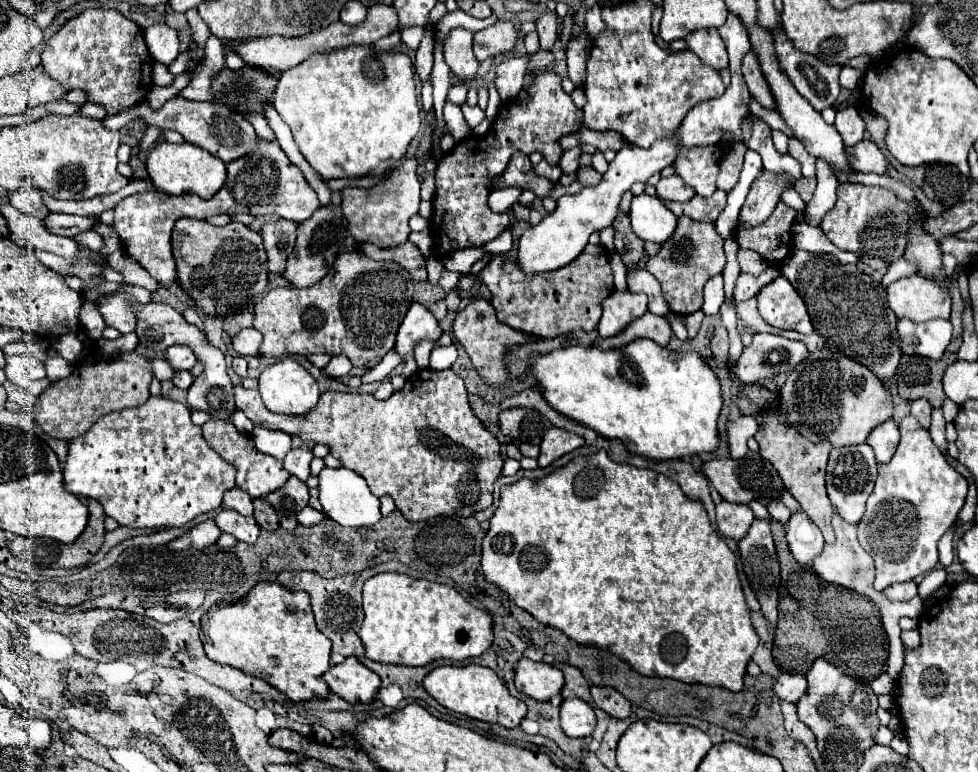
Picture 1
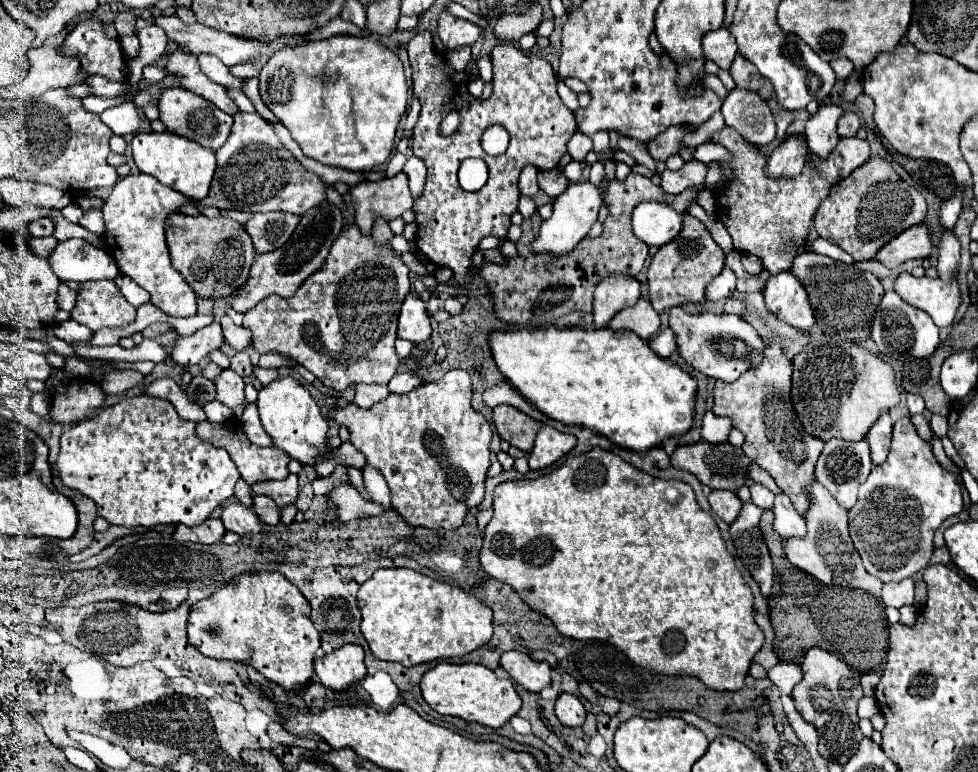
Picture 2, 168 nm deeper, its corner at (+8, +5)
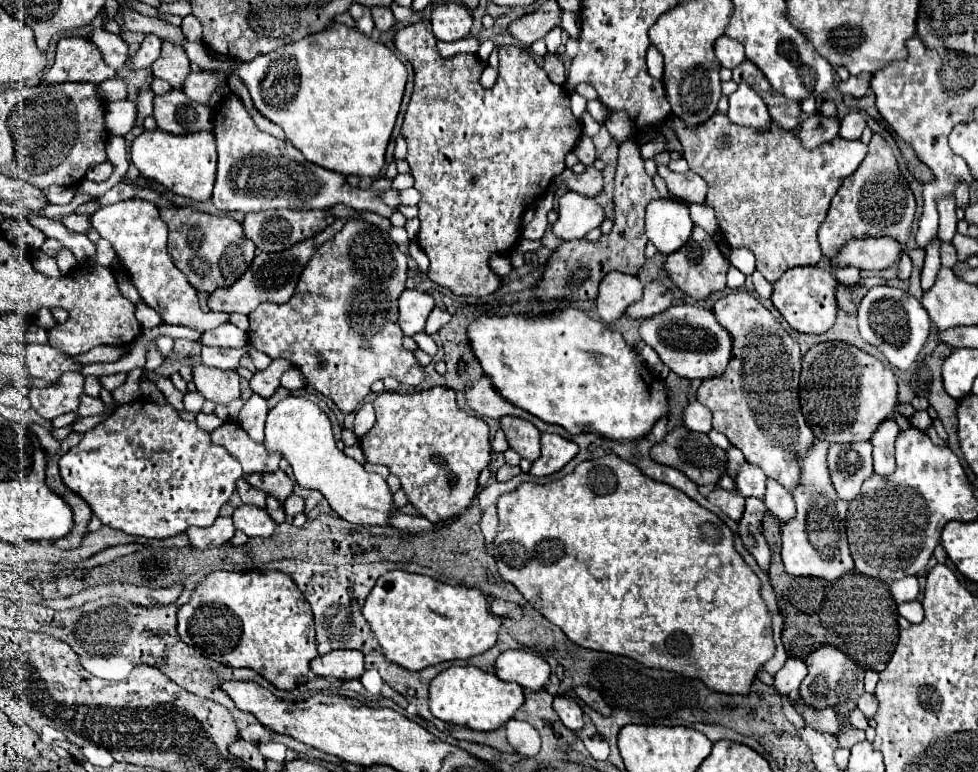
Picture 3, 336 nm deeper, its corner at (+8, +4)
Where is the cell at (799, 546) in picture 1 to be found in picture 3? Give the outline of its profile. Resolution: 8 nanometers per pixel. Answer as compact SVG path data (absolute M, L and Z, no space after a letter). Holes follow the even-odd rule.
M767 479L765 505L767 505L769 513L773 513L775 517L779 517L781 523L793 519L793 513L795 513L793 495L785 487L781 487L775 479Z

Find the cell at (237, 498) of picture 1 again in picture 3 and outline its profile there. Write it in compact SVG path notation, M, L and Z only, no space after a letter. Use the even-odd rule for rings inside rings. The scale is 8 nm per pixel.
M239 479L239 481L237 481L237 491L239 491L243 503L247 503L247 505L257 505L257 507L265 507L265 497L267 497L267 495L265 495L263 491L251 487L245 479Z

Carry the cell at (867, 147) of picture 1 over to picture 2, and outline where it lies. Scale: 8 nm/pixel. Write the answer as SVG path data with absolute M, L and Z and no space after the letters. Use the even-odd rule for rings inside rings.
M725 126L721 132L713 134L709 142L725 146L733 154L731 162L719 162L723 178L717 184L717 220L723 222L731 234L735 250L755 254L771 276L789 270L793 260L807 250L811 220L821 200L829 196L829 190L869 160L867 140L839 138L837 146L827 158L817 158L813 154L813 168L803 166L801 174L793 178L771 178L765 174L765 154L757 146L749 144L735 128Z

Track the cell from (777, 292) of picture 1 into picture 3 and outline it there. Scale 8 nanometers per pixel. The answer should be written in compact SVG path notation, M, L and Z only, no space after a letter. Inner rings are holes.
M817 267L809 269L789 269L789 273L783 273L783 277L773 285L771 301L775 309L783 315L783 319L799 333L825 333L833 323L837 315L837 301L835 301L835 285L837 279L821 271Z

